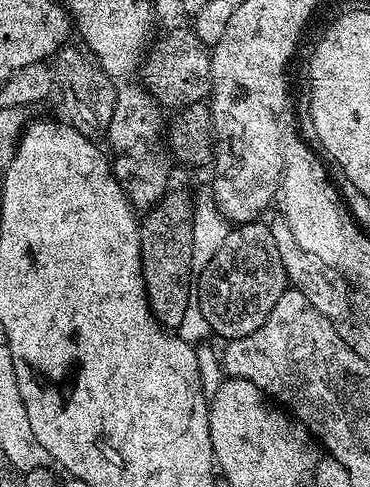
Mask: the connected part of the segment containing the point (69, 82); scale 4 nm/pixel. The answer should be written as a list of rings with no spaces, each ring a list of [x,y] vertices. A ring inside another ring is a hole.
[[[72,45],[63,46],[58,51],[54,59],[54,70],[65,120],[86,137],[98,139],[100,135],[105,136],[110,130],[117,97],[117,89],[111,78],[91,58],[84,53],[82,55]]]

